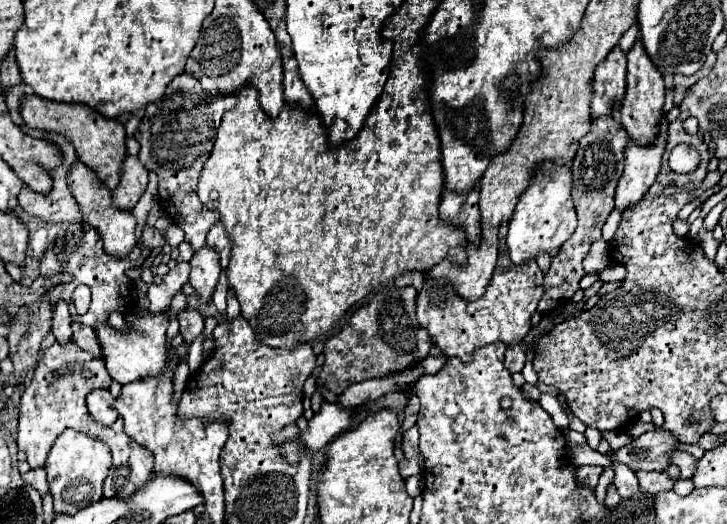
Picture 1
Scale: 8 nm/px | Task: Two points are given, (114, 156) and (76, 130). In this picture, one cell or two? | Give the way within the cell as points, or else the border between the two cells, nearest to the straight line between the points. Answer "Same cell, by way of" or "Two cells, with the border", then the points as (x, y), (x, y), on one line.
Same cell, by way of (100, 133)

